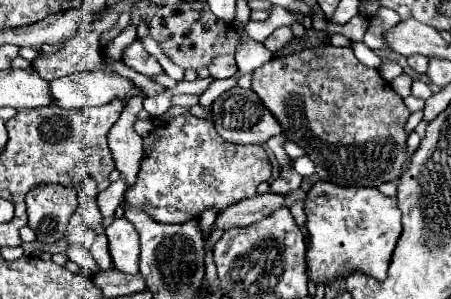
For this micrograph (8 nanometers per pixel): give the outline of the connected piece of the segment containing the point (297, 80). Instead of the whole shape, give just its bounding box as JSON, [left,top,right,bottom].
[252,46,410,186]

